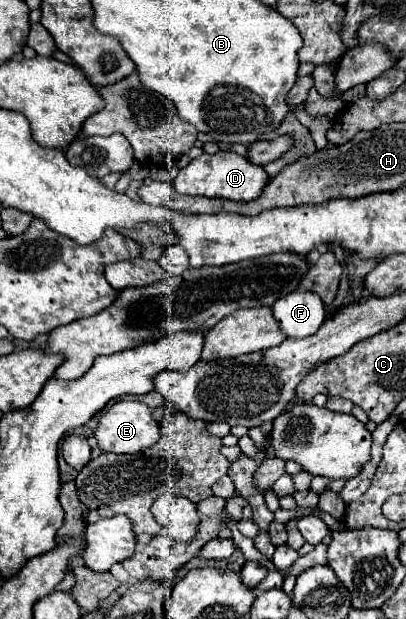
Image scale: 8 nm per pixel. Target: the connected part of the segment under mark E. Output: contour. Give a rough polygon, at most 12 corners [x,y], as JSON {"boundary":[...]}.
{"boundary":[[140,401],[114,403],[94,431],[104,453],[138,453],[160,439]]}

